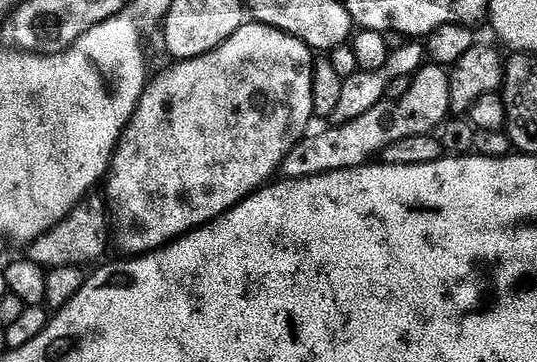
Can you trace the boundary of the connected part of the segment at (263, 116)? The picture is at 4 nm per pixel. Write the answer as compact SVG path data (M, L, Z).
M253 20L243 22L227 42L220 44L212 52L208 52L199 58L193 58L187 62L175 61L174 66L167 68L163 74L158 74L149 79L146 91L142 99L138 101L136 112L126 125L126 131L122 134L118 146L114 150L114 158L110 162L110 169L104 179L106 194L112 201L118 202L126 198L126 254L137 256L148 254L152 250L159 250L161 246L167 246L174 239L189 234L191 230L197 230L199 226L207 226L209 222L215 222L222 215L238 206L250 197L250 195L267 185L282 169L282 162L292 152L292 148L301 138L307 137L310 122L315 121L314 109L312 108L312 76L316 61L315 51L305 46L296 36L280 32L271 26L265 26Z

